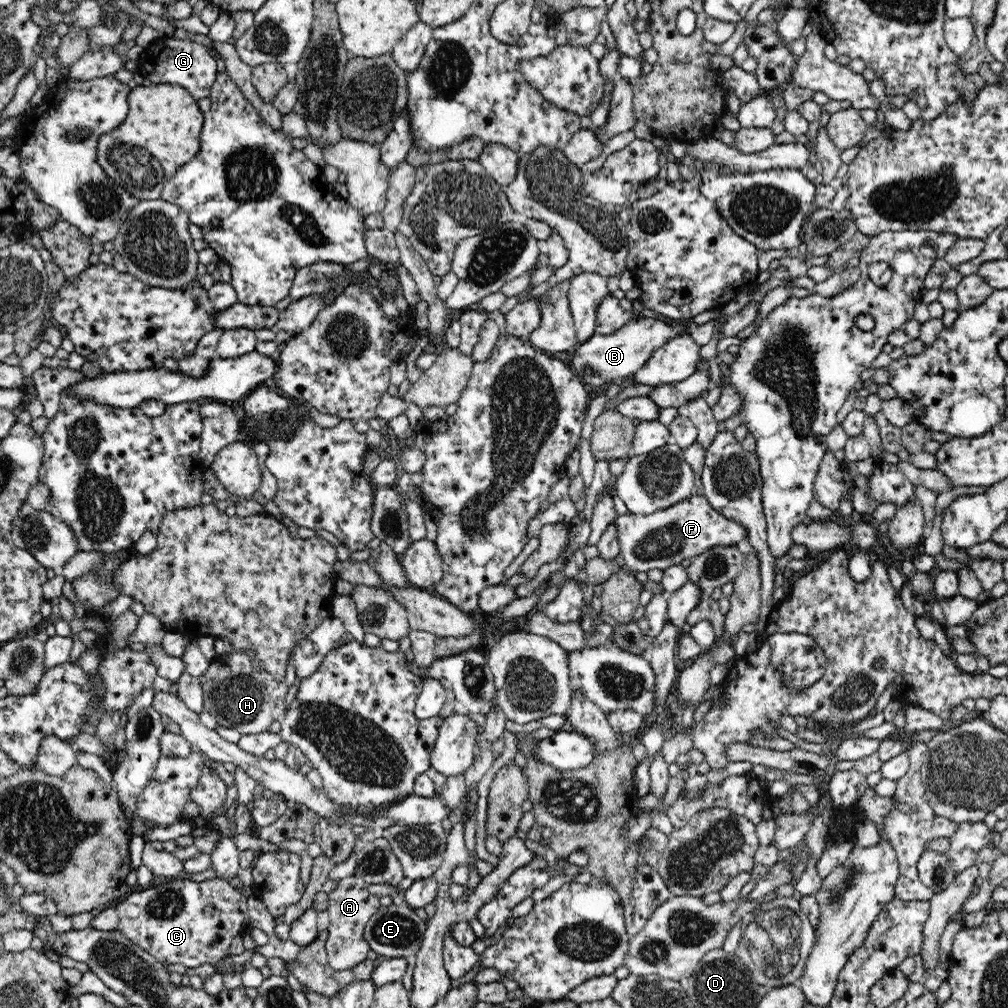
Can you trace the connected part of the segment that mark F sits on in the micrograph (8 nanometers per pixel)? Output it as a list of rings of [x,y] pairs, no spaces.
[[[692,494],[664,510],[652,514],[640,515],[628,513],[617,515],[617,535],[620,553],[624,557],[628,570],[648,572],[652,568],[666,570],[684,558],[692,559],[702,554],[710,546],[734,546],[740,540],[746,540],[746,529],[722,516],[710,505],[704,495]]]

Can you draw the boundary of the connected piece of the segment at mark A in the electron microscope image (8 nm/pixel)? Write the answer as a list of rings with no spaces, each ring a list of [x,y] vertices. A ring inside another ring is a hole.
[[[353,875],[338,882],[338,887],[329,894],[328,907],[330,925],[327,929],[325,950],[329,965],[337,971],[348,970],[366,960],[371,949],[363,938],[364,928],[370,917],[376,914],[380,899],[368,890],[368,883],[361,877]]]

